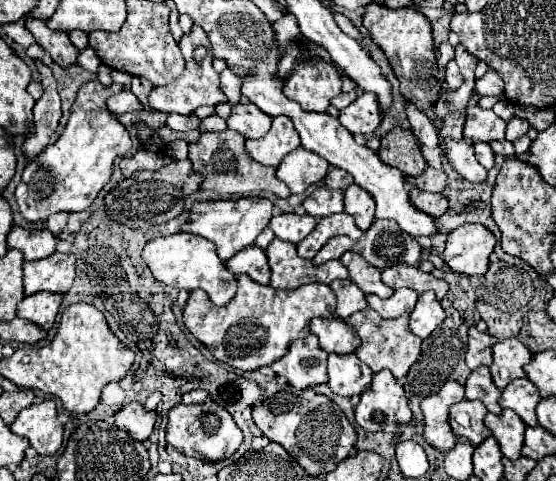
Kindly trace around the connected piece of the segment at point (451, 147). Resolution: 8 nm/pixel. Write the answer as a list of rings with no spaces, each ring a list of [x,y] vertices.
[[[446,138],[442,144],[444,144],[446,160],[462,178],[466,178],[470,182],[486,180],[488,172],[486,172],[486,168],[482,168],[482,164],[478,164],[472,144],[468,144],[466,140],[452,140],[452,138]]]

